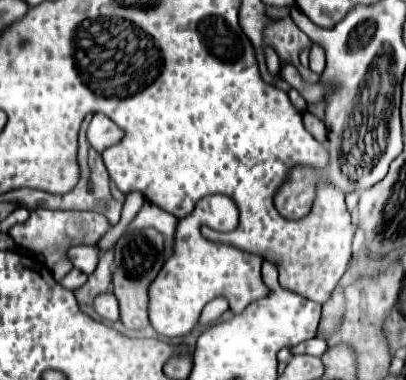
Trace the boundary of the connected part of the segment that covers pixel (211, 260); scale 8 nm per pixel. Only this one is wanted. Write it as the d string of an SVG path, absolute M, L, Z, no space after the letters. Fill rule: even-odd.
M187 215L183 221L179 221L173 255L165 261L163 271L159 271L155 283L149 286L149 321L163 337L185 337L199 323L203 307L219 295L229 299L233 313L243 311L247 303L267 295L267 287L263 287L261 281L261 257L241 251L233 245L205 239L199 231L199 221L195 219L195 215ZM179 295L181 303L177 301Z

